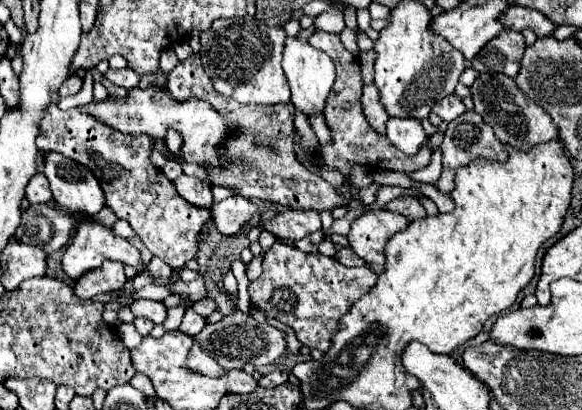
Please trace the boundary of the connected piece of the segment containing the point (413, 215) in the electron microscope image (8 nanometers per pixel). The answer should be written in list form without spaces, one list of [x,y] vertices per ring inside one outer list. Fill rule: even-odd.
[[[397,197],[397,199],[389,201],[389,203],[385,205],[385,209],[387,209],[387,211],[395,211],[395,213],[405,215],[405,217],[409,217],[409,221],[427,217],[423,205],[421,205],[415,197]]]

